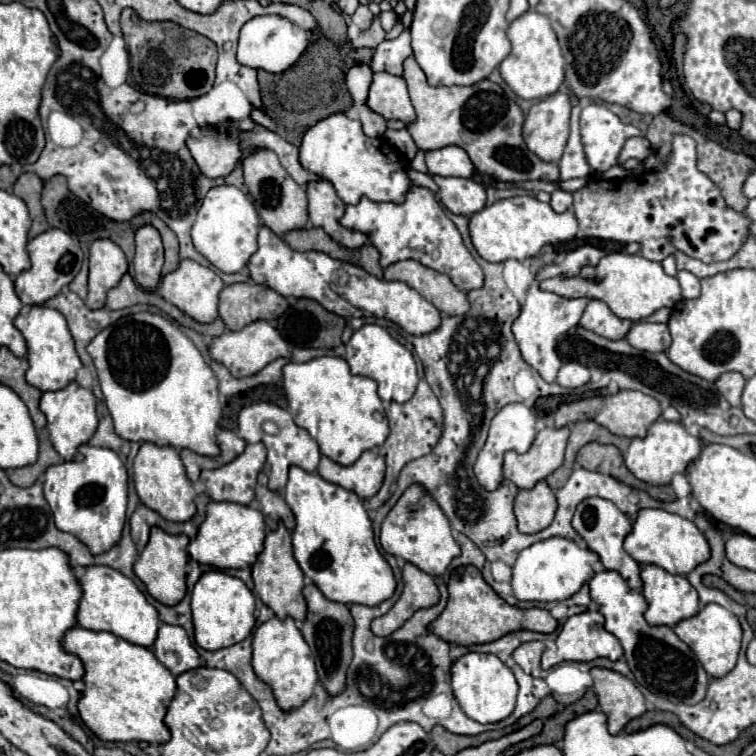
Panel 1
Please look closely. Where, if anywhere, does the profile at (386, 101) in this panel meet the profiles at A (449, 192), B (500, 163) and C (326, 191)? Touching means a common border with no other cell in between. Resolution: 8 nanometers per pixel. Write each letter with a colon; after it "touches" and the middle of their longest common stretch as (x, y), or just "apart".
A: apart
B: touches (410, 100)
C: apart

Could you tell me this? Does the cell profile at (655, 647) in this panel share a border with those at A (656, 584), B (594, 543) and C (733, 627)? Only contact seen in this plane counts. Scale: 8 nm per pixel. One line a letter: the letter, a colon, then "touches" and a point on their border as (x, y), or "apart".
A: touches (646, 610)
B: touches (622, 579)
C: touches (692, 651)

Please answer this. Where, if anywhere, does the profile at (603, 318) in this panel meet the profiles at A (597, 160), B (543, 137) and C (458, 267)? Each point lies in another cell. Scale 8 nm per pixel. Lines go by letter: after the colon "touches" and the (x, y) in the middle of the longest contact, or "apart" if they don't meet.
A: apart
B: apart
C: apart

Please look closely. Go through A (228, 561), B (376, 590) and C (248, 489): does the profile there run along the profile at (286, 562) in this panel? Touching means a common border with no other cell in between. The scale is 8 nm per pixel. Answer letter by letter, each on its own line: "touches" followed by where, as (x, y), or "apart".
A: touches (261, 551)
B: touches (294, 557)
C: apart

